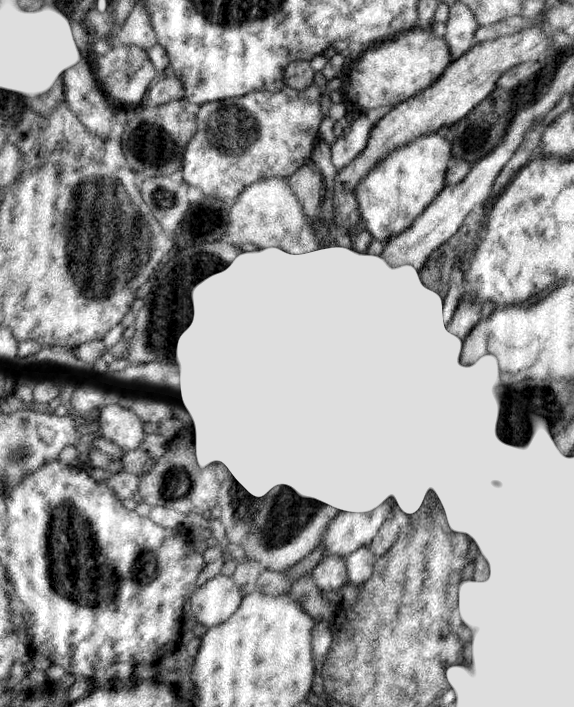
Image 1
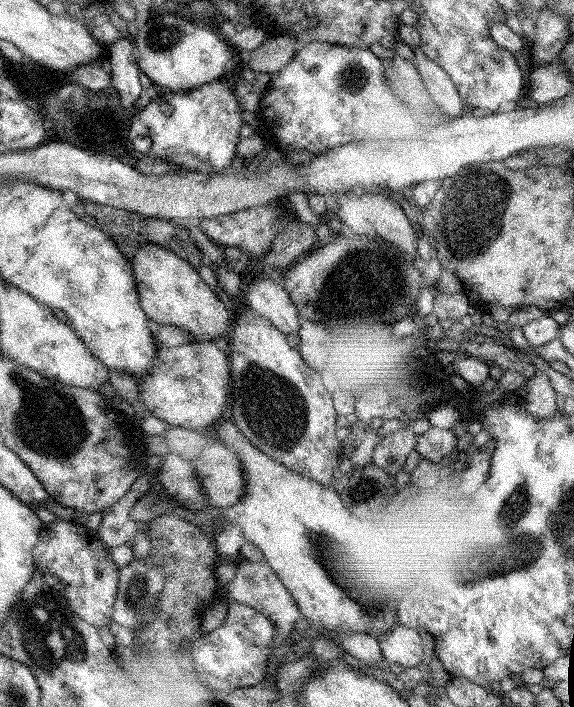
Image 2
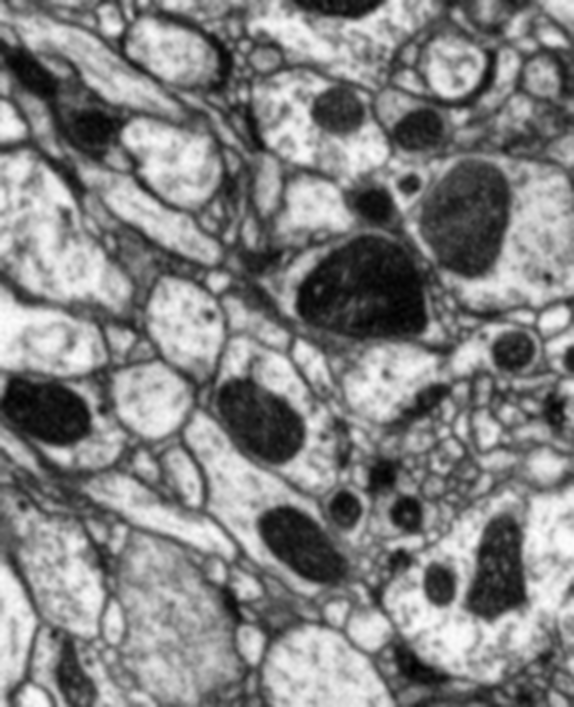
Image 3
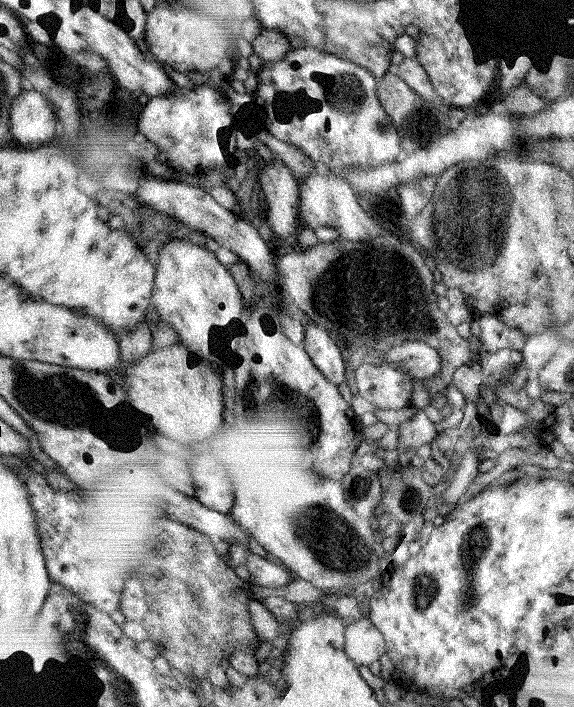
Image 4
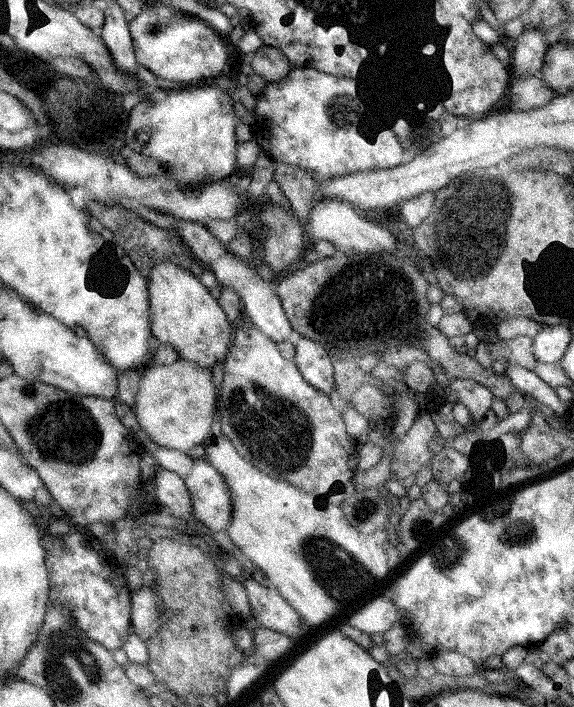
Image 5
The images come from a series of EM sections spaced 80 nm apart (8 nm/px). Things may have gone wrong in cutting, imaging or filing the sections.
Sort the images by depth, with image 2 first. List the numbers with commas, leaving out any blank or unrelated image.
2, 5, 4, 3, 1

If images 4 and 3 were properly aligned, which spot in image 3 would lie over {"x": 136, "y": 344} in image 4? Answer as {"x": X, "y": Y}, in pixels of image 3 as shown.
{"x": 126, "y": 355}

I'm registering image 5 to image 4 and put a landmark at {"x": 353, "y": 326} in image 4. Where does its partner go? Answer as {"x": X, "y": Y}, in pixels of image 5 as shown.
{"x": 348, "y": 339}

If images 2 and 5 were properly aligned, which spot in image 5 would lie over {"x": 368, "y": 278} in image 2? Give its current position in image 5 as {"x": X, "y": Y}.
{"x": 365, "y": 297}

